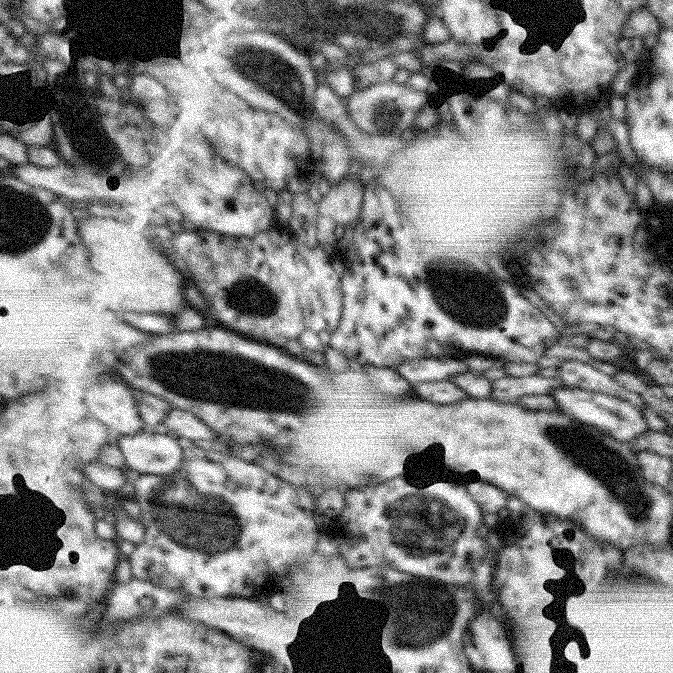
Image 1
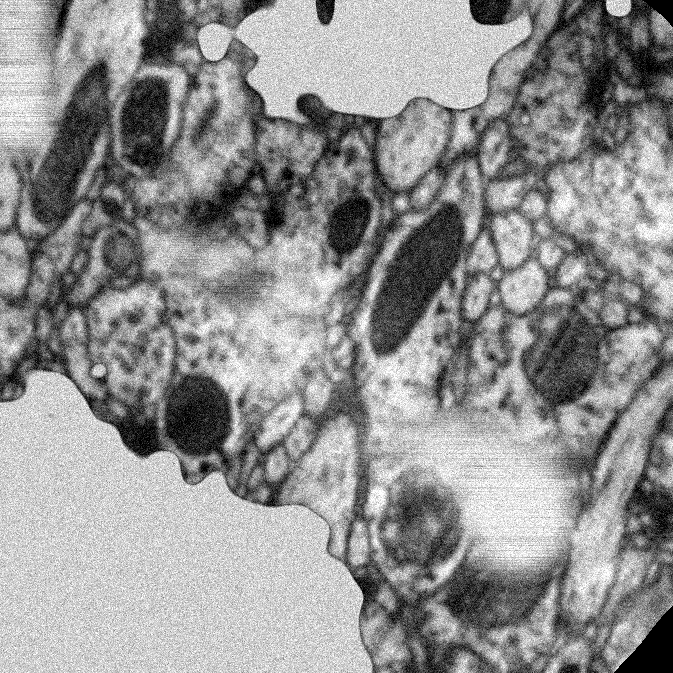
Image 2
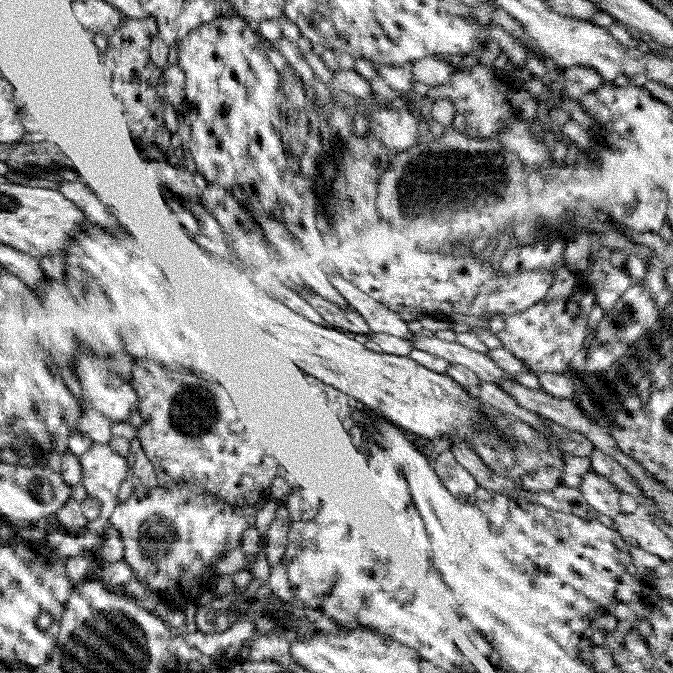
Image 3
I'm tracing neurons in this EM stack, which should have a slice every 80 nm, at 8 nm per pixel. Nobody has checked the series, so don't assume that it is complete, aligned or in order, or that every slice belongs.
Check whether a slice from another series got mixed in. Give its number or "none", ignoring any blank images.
none

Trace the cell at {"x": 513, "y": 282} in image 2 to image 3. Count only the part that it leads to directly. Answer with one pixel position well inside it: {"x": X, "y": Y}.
{"x": 102, "y": 475}

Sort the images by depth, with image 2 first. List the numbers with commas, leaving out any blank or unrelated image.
2, 1, 3

